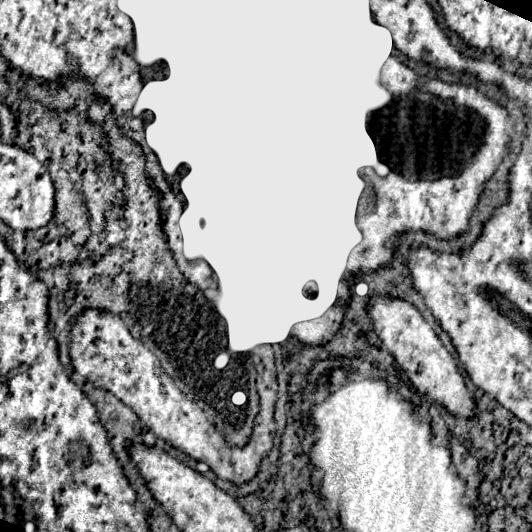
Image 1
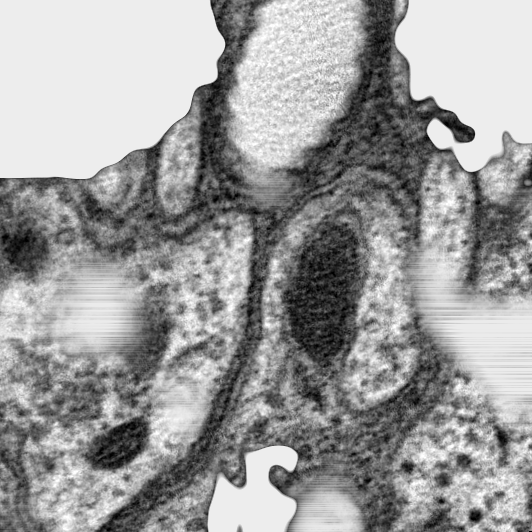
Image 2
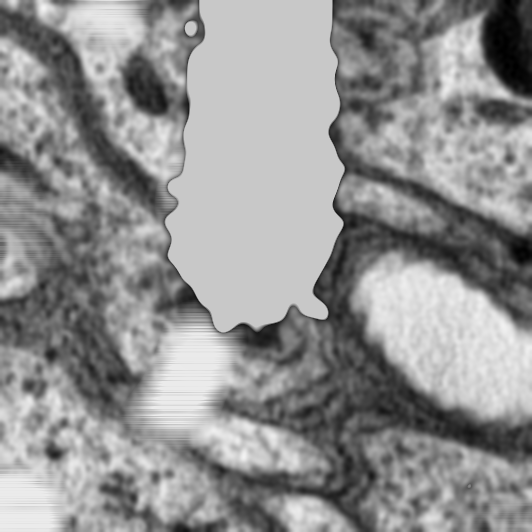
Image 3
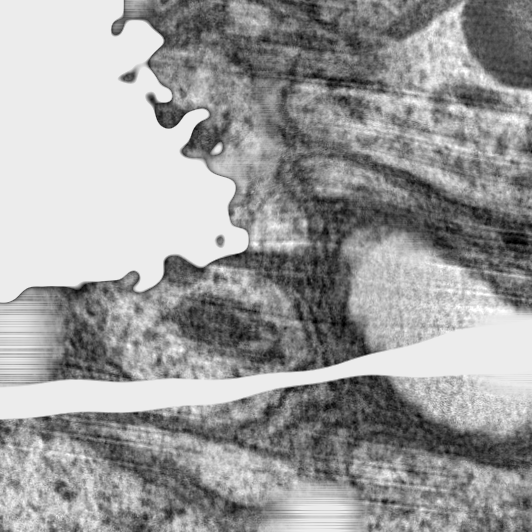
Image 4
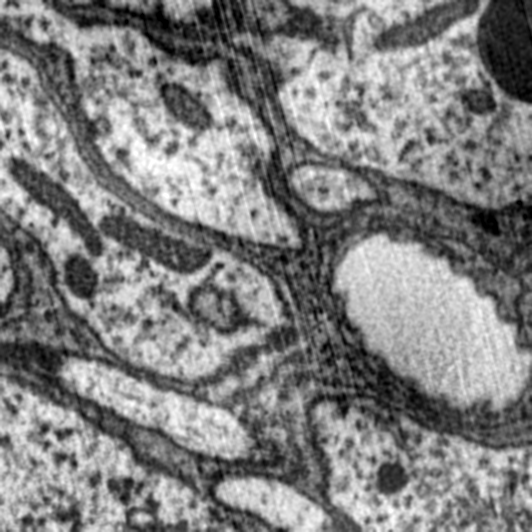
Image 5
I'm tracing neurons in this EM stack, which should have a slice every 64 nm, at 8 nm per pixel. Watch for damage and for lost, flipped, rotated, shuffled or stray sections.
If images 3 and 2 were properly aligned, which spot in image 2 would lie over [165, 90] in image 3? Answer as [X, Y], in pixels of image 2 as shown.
[122, 422]

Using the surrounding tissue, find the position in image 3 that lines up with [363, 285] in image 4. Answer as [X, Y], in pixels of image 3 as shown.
[365, 287]

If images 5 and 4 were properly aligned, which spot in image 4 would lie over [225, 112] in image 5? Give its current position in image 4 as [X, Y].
[214, 122]

